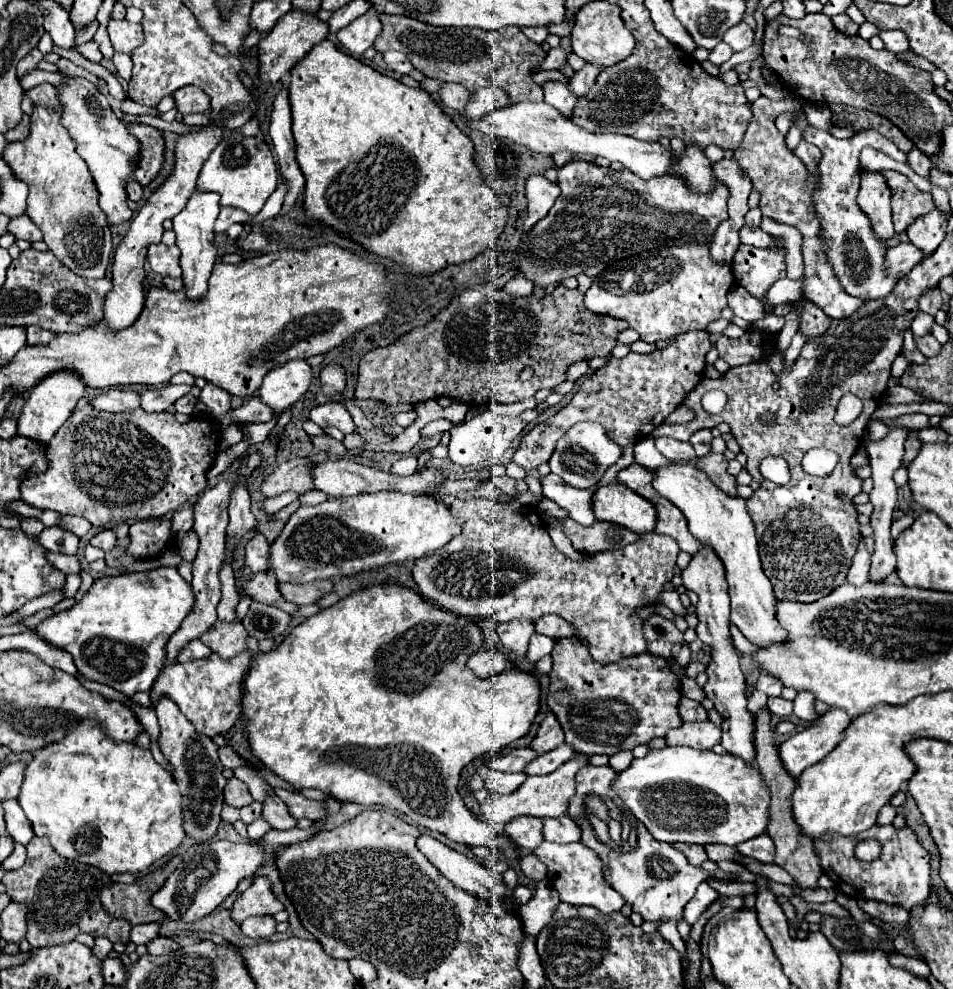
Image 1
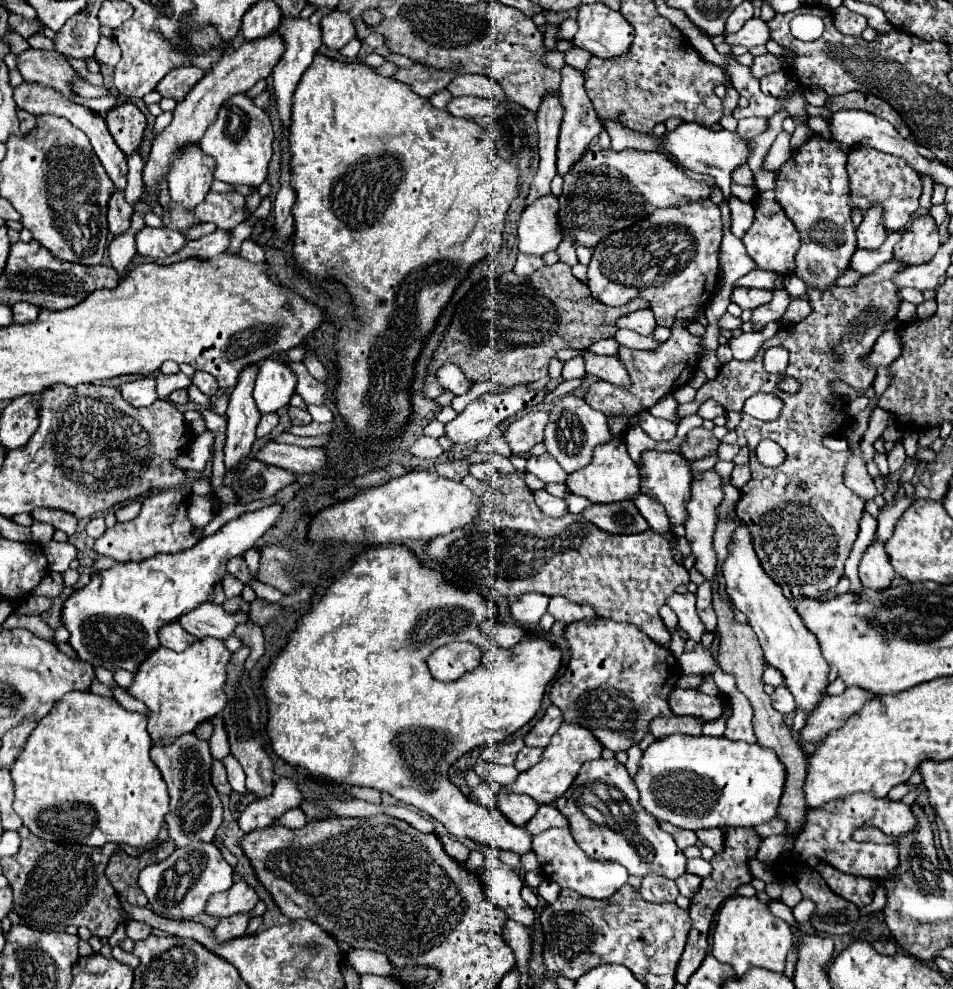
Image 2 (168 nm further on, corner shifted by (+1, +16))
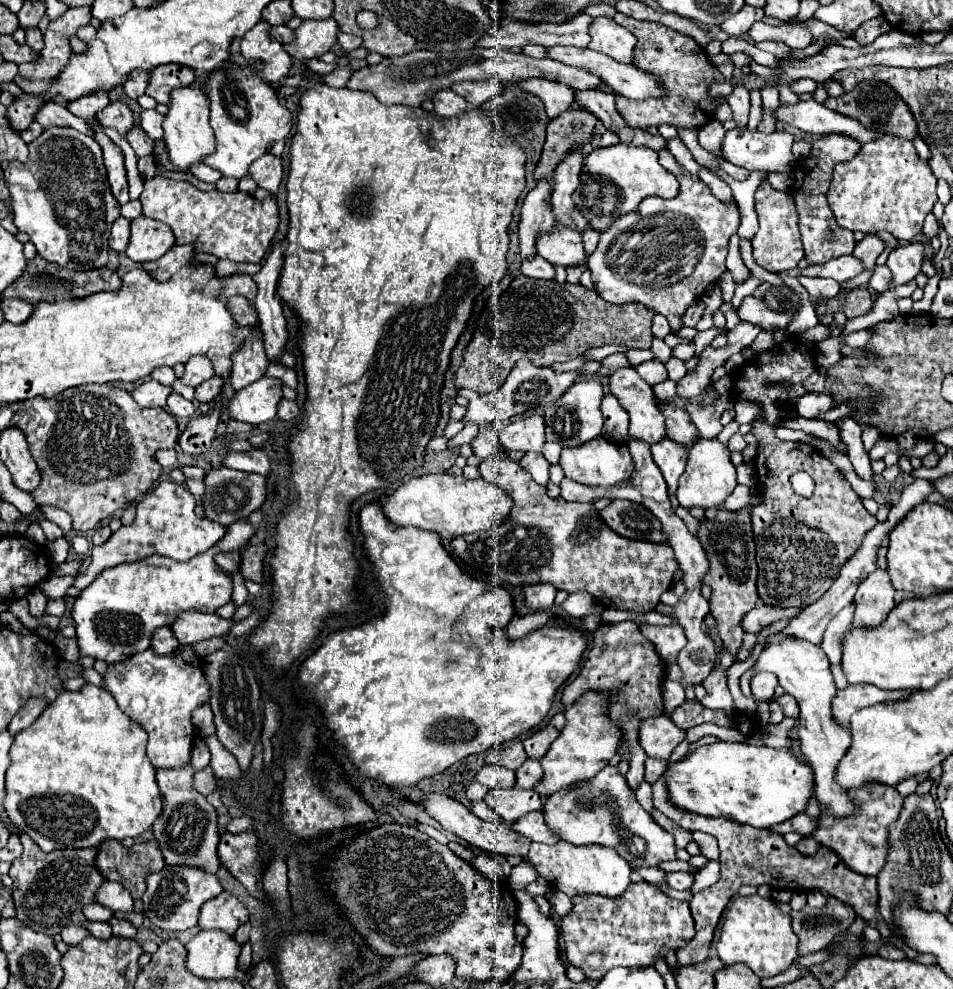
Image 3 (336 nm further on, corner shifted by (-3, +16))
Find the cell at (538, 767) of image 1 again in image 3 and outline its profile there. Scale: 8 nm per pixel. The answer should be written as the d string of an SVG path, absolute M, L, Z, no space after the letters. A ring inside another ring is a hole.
M526 760L518 770L516 770L516 786L532 790L542 778L542 766L538 760Z

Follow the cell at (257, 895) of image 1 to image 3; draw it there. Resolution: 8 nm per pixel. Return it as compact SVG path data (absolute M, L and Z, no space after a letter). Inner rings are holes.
M222 892L220 896L208 900L208 904L202 906L198 928L200 930L222 930L228 936L234 936L236 928L240 924L248 922L248 910L240 900L230 896L228 892Z

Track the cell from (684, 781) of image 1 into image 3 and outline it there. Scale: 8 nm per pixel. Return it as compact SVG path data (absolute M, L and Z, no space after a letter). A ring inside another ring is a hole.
M720 740L698 748L684 760L670 762L664 778L678 808L704 816L724 816L754 828L772 828L802 814L814 788L814 770L790 750Z

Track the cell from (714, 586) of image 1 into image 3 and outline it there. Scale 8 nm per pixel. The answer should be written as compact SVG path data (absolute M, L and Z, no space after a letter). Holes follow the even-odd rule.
M698 438L690 448L688 448L688 464L684 474L680 476L680 484L676 490L676 498L684 508L692 506L702 506L702 508L714 508L720 506L728 494L736 486L736 468L730 460L730 450L726 444L722 444L718 438L706 440Z

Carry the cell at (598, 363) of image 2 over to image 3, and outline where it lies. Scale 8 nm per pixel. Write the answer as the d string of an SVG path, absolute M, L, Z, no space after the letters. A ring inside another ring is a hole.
M634 368L616 370L610 376L610 392L630 414L630 436L648 444L656 444L666 436L664 416L656 406L652 388L638 376Z

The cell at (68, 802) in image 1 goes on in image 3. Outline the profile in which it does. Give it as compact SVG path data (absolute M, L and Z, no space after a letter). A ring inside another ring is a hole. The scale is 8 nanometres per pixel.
M84 684L78 692L62 692L46 706L36 724L14 736L4 798L4 810L10 822L26 832L42 852L62 848L96 848L108 838L138 838L162 812L156 770L146 756L146 740L144 730L120 712L108 690Z

